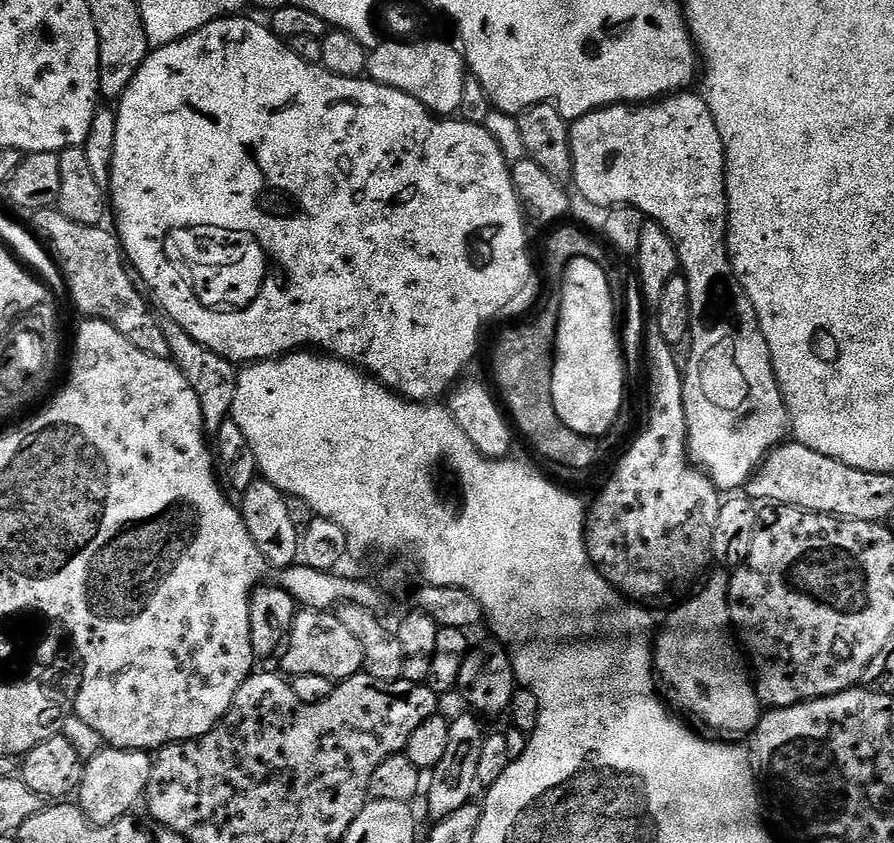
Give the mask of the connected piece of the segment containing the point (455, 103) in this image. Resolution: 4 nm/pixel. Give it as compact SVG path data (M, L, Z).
M392 42L380 44L368 52L366 76L387 88L397 88L413 96L423 108L440 118L456 114L466 87L466 65L464 57L455 47L436 42Z

